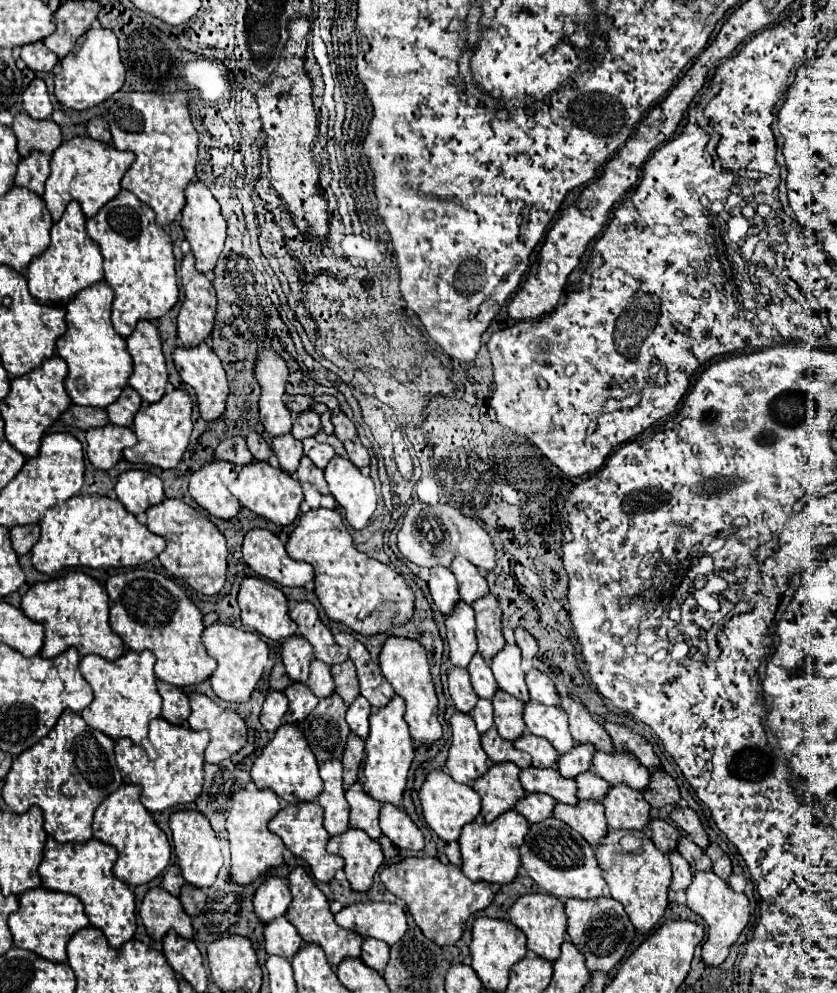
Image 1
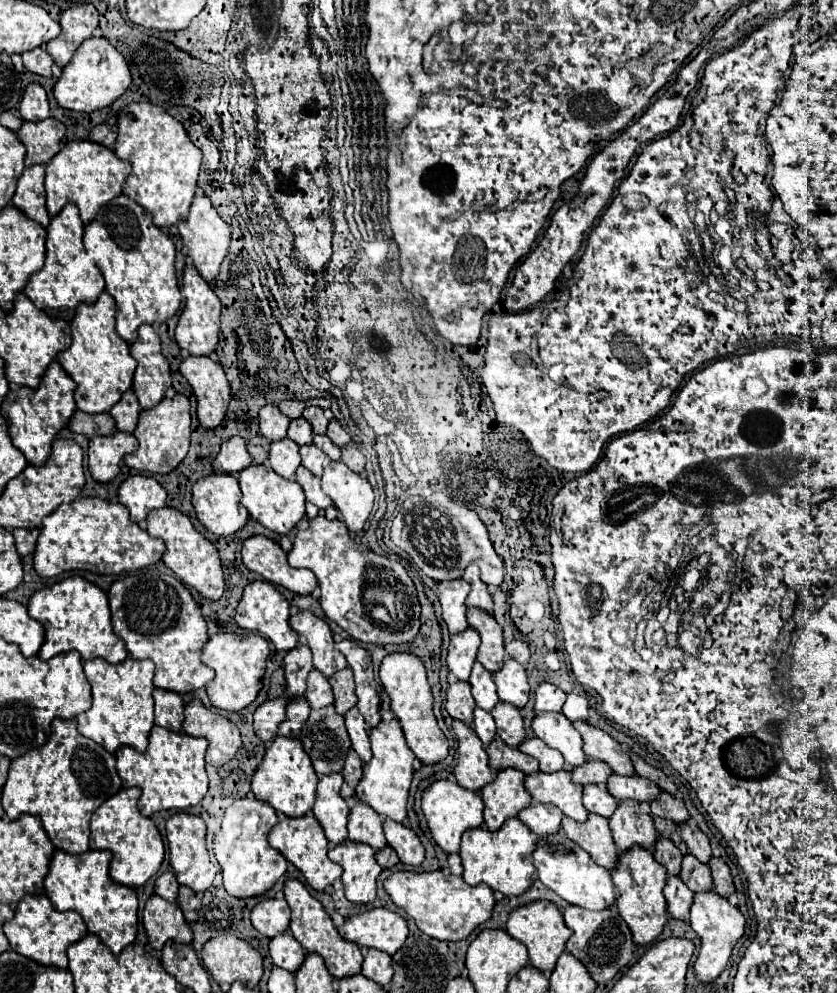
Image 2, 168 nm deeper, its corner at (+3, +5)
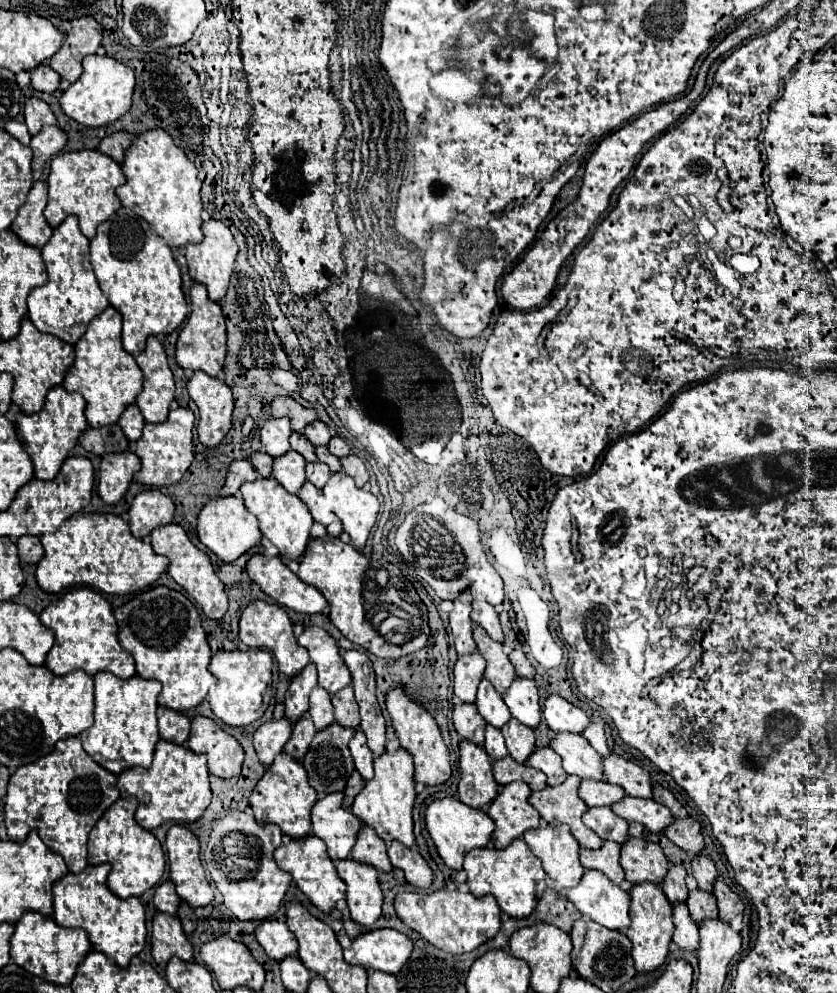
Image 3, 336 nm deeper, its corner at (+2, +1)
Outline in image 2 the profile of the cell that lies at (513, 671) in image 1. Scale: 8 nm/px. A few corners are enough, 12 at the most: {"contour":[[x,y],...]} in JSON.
{"contour":[[507,658],[495,672],[499,700],[523,708],[529,700],[525,668]]}

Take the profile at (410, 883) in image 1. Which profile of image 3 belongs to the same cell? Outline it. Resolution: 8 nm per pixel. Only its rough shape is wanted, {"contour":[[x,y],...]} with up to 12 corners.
{"contour":[[438,890],[396,896],[398,918],[448,954],[502,926],[490,896]]}

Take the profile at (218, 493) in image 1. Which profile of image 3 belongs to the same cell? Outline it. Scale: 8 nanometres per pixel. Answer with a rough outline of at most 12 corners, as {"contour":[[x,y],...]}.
{"contour":[[216,498],[198,514],[198,538],[230,564],[260,546],[242,498]]}

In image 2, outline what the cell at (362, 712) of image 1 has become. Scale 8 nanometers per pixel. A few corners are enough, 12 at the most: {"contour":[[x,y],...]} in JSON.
{"contour":[[357,706],[345,714],[345,726],[363,762],[371,758],[369,732]]}

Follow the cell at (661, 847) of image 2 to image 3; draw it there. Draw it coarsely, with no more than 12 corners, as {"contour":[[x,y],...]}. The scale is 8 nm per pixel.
{"contour":[[670,864],[662,884],[670,904],[688,900],[686,870]]}

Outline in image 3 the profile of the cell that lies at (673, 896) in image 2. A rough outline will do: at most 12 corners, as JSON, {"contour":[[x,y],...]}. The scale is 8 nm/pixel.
{"contour":[[686,904],[674,906],[674,944],[698,952],[700,936]]}

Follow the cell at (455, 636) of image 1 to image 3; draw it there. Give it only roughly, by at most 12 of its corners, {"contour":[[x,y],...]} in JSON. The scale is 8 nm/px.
{"contour":[[480,652],[458,658],[454,694],[466,704],[476,702],[486,660]]}

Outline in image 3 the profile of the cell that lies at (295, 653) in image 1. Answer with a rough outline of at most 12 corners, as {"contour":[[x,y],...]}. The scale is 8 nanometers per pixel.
{"contour":[[314,664],[292,678],[286,718],[294,724],[308,712],[316,686]]}

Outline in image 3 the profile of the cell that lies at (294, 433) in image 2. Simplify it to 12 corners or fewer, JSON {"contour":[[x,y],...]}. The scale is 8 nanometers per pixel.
{"contour":[[292,432],[290,446],[302,454],[306,462],[316,462],[314,446],[306,442],[306,436]]}

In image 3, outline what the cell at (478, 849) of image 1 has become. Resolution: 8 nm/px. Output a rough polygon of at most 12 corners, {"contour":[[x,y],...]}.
{"contour":[[522,838],[464,858],[470,892],[528,918],[546,872]]}

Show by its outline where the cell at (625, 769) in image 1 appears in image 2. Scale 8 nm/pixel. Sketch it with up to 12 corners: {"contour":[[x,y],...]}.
{"contour":[[611,774],[607,790],[617,798],[653,800],[659,786],[633,774]]}

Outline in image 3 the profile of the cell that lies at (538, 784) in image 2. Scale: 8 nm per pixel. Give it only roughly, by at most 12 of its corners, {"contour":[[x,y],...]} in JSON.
{"contour":[[580,778],[532,792],[530,804],[550,826],[566,824],[582,848],[602,838],[582,824],[588,806]]}

